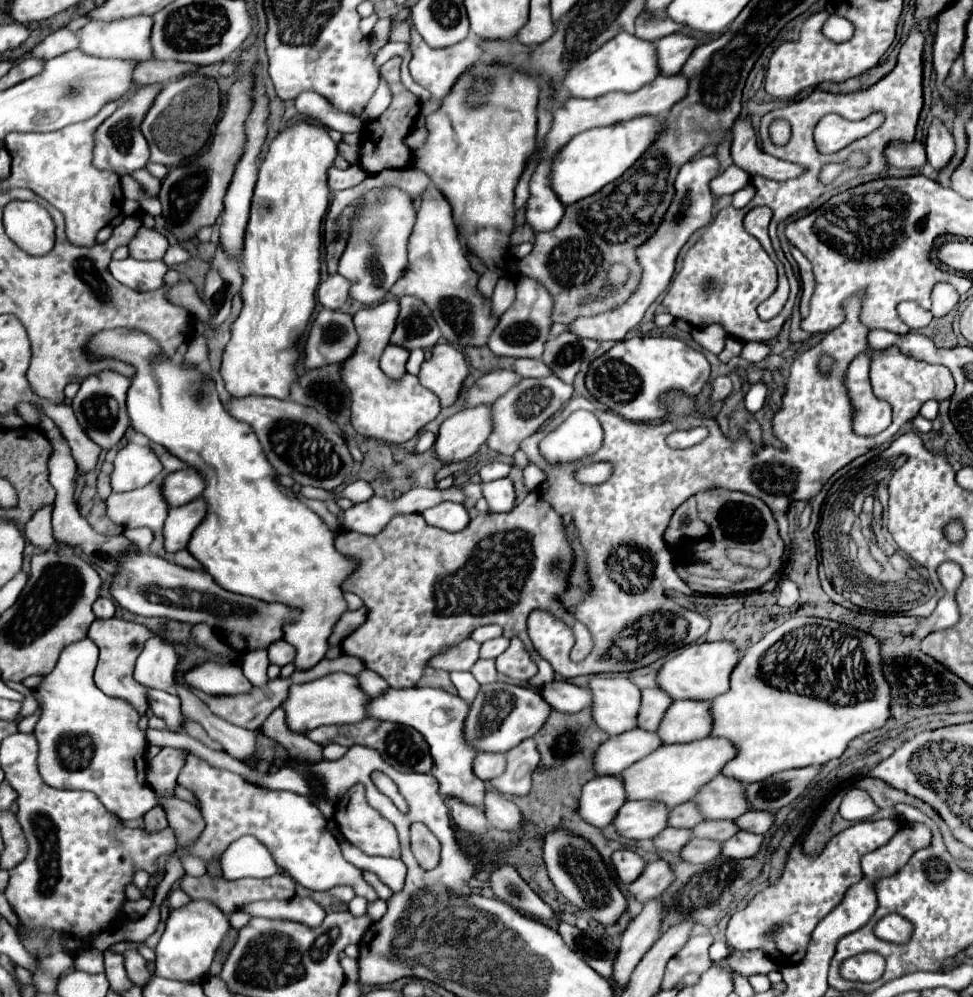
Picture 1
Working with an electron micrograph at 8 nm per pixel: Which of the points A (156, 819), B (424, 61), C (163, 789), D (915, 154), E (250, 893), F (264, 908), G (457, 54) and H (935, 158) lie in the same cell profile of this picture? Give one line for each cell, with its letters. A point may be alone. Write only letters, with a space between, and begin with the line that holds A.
A
B G
C
D
E
F
H

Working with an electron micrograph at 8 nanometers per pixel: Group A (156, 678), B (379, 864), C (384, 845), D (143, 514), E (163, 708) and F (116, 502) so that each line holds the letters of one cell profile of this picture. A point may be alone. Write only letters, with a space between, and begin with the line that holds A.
A
B
C
D F
E

